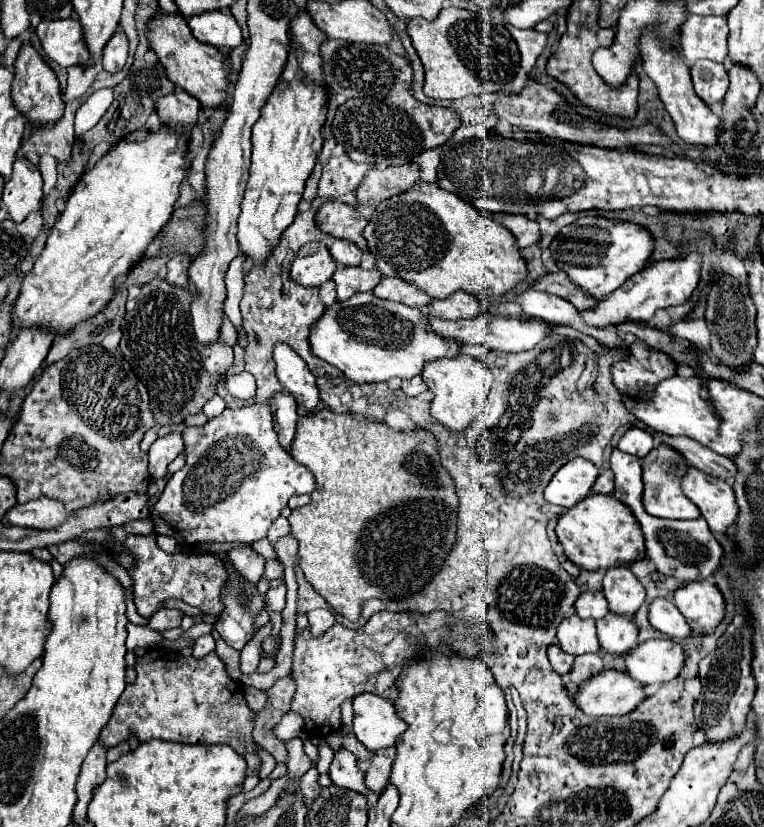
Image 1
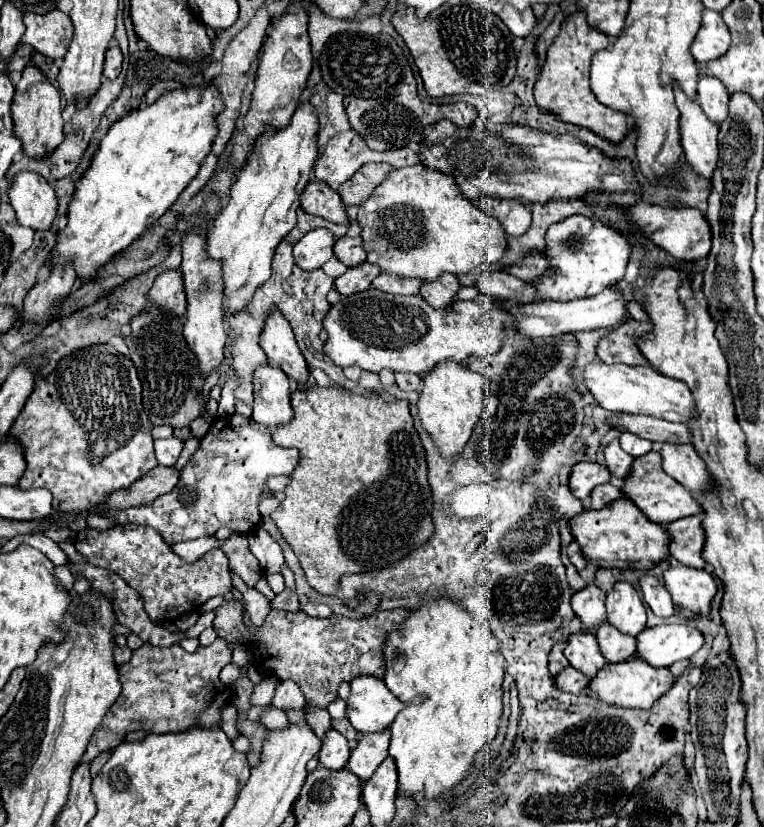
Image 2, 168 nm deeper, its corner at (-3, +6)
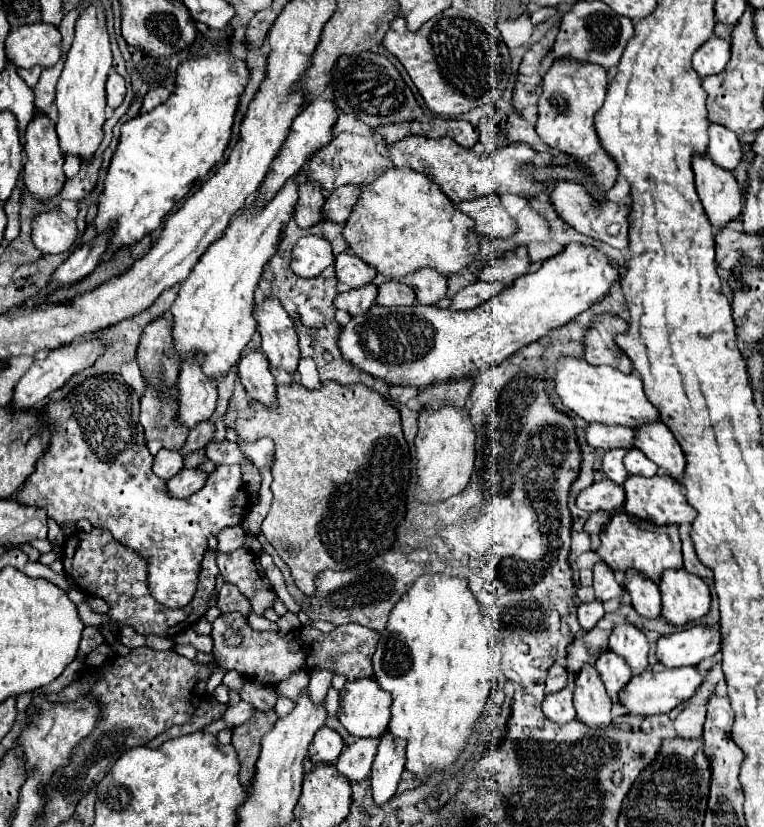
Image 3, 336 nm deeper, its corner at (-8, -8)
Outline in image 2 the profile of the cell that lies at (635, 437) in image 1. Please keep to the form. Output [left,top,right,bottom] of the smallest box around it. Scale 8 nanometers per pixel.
[620,433,654,457]

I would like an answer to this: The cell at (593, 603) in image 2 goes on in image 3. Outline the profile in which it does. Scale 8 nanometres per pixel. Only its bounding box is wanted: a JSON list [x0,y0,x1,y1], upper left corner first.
[579,599,605,631]

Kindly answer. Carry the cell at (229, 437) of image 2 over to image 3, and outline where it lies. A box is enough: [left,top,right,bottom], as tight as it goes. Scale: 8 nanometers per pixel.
[15,375,251,607]

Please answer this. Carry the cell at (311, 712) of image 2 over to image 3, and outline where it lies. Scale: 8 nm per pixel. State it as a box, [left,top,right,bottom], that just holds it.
[309,669,333,705]

